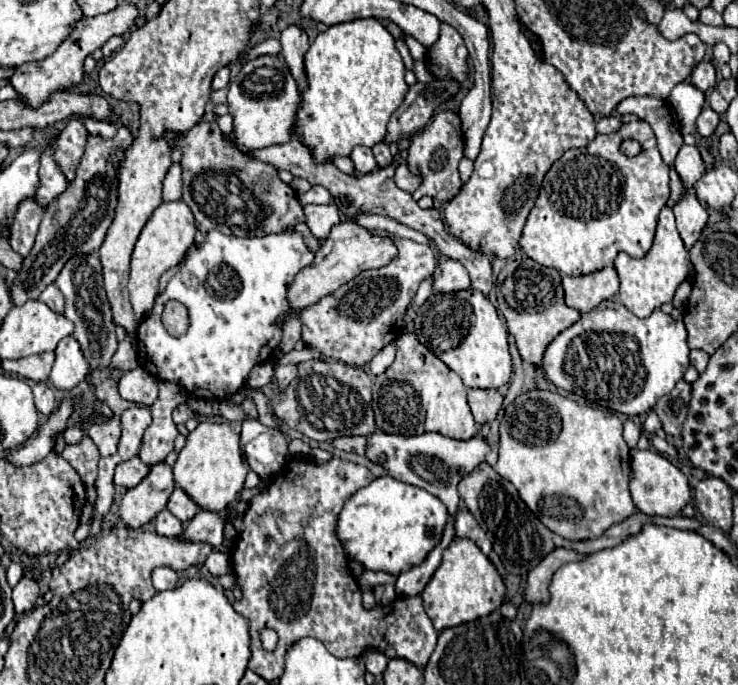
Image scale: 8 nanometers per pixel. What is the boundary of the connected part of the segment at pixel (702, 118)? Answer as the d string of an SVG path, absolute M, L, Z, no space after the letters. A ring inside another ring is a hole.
M708 105L702 109L702 113L698 115L698 121L696 121L696 133L700 137L710 137L714 131L716 131L716 125L720 121L720 115L714 113Z

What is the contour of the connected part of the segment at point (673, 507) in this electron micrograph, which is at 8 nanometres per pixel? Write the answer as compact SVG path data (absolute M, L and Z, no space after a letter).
M636 451L632 455L632 479L630 479L630 491L634 505L644 515L662 515L662 517L674 517L678 515L684 505L690 501L692 491L688 485L686 475L674 467L666 457L654 451Z

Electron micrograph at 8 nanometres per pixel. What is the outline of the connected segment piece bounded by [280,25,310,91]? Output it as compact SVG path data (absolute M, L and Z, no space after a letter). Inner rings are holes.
M288 25L282 31L280 37L282 43L282 55L286 59L286 63L290 65L292 77L298 83L298 89L302 91L306 87L306 75L304 75L304 53L308 51L310 43L308 43L308 35L306 31L302 31L298 25Z

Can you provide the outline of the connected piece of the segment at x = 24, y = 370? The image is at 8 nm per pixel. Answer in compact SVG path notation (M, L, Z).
M46 351L40 355L16 359L16 361L2 361L2 367L8 373L18 373L20 377L26 377L32 381L46 381L50 377L52 363L54 363L54 353Z

